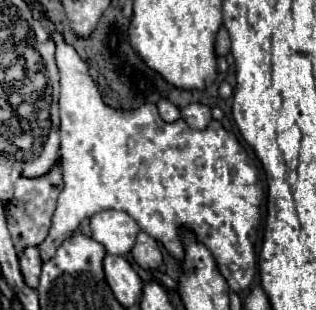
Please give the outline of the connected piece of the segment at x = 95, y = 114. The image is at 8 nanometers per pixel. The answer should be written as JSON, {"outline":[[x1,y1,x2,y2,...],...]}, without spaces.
{"outline":[[40,17,44,27,52,31,52,39,56,39,56,63,60,69,60,159,64,173,64,189,58,197,58,207,54,213,54,221,48,233,48,239,38,247,42,261,52,259,56,247,72,235,72,231,80,225,82,219,92,217,94,213,114,209,126,211,142,231,150,233,156,241,160,241,172,257,182,259,184,247,180,243,178,231,182,225,192,229,214,255,220,273,226,277,230,291,244,291,256,273,256,237,260,227,260,203,264,199,264,189,258,179,256,163,238,143,232,131,226,131,218,121,212,121,204,131,190,129,182,119,176,123,164,123,158,115,156,105,142,105,134,111,118,111,108,107,96,83,92,83,88,75,88,65,76,55,76,51,66,45,60,33,54,31,52,23]]}

